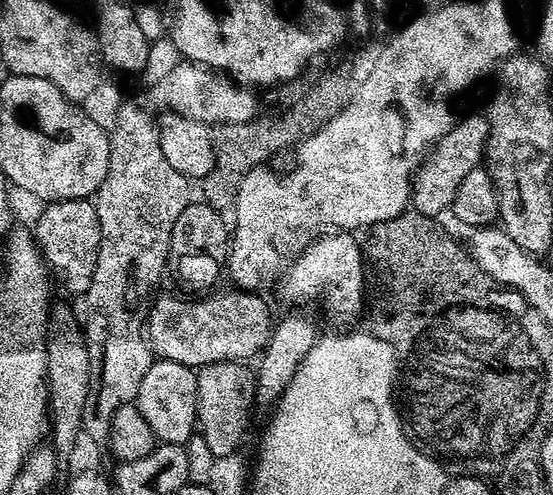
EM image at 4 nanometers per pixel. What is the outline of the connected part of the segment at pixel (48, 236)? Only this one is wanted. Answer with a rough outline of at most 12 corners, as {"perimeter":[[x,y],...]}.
{"perimeter":[[51,201],[31,236],[48,272],[84,295],[99,259],[96,204]]}

